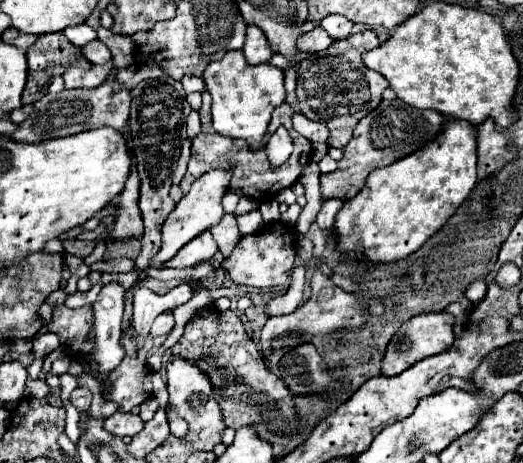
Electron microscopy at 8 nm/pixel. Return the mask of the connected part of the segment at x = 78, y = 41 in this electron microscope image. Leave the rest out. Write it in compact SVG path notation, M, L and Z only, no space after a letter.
M79 24L79 26L67 28L67 30L63 30L63 34L65 34L75 46L85 46L87 42L91 42L91 40L97 38L97 32L95 32L91 26L87 26L87 24Z

